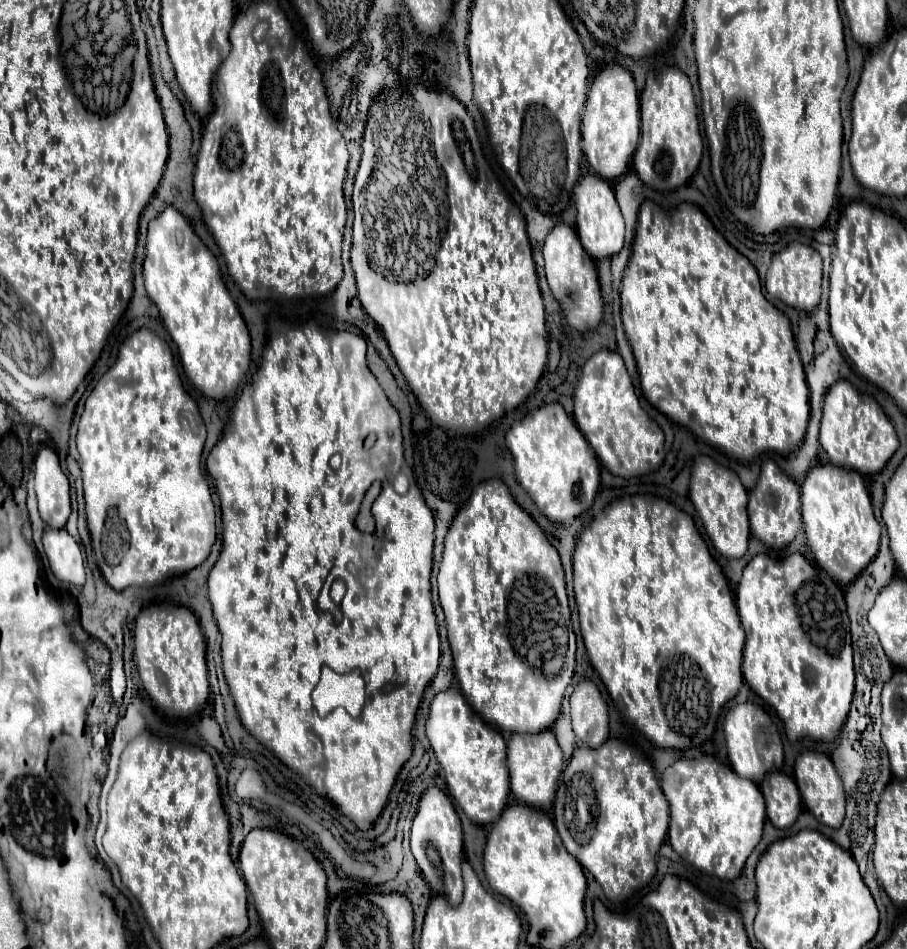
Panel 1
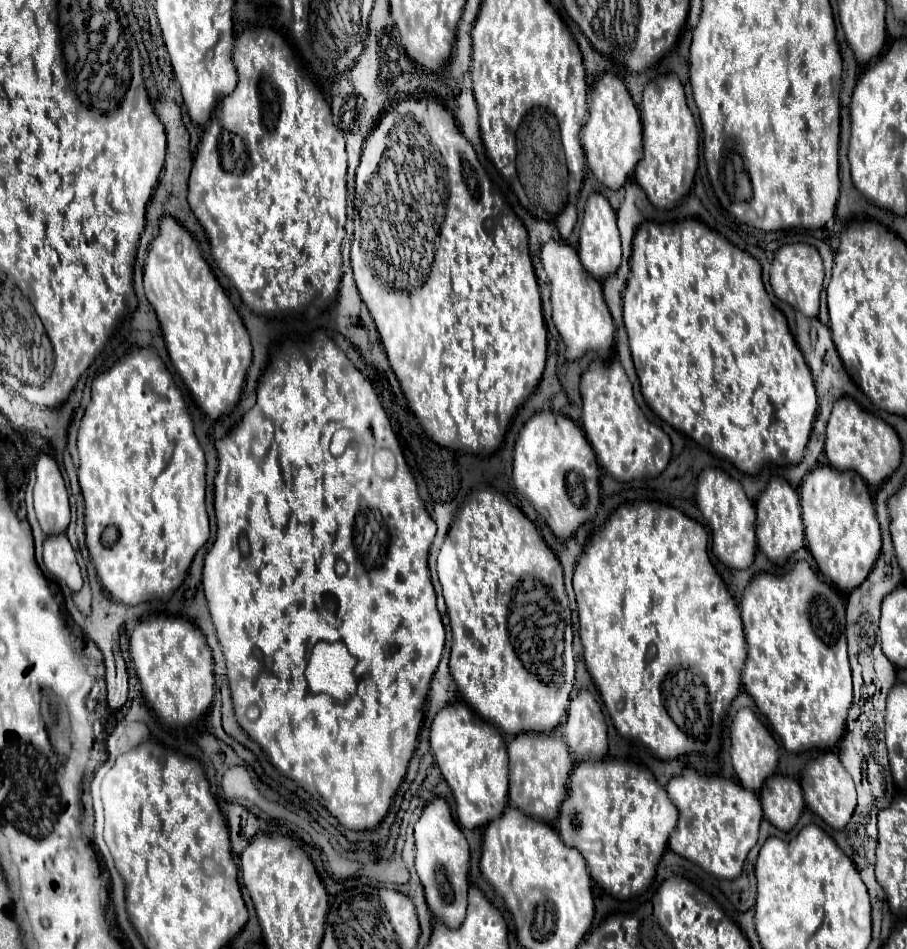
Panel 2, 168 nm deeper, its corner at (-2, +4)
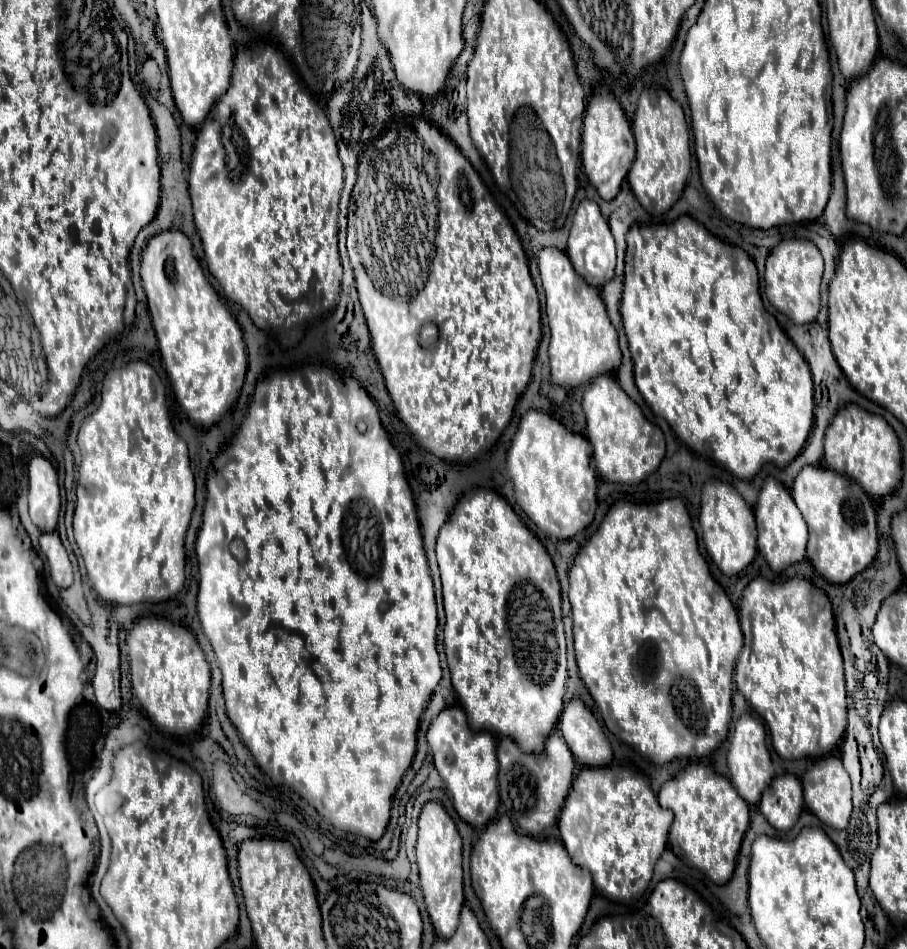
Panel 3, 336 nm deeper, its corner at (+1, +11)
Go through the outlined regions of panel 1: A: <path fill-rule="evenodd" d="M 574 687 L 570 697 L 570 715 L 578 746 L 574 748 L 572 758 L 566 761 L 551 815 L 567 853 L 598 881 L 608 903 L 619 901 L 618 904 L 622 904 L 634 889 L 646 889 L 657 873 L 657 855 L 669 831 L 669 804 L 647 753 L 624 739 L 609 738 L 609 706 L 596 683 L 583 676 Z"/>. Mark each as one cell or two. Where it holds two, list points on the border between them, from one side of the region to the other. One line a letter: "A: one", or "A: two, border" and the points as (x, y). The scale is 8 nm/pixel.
A: two, border (608, 738), (596, 747), (590, 747), (583, 743), (578, 744)

